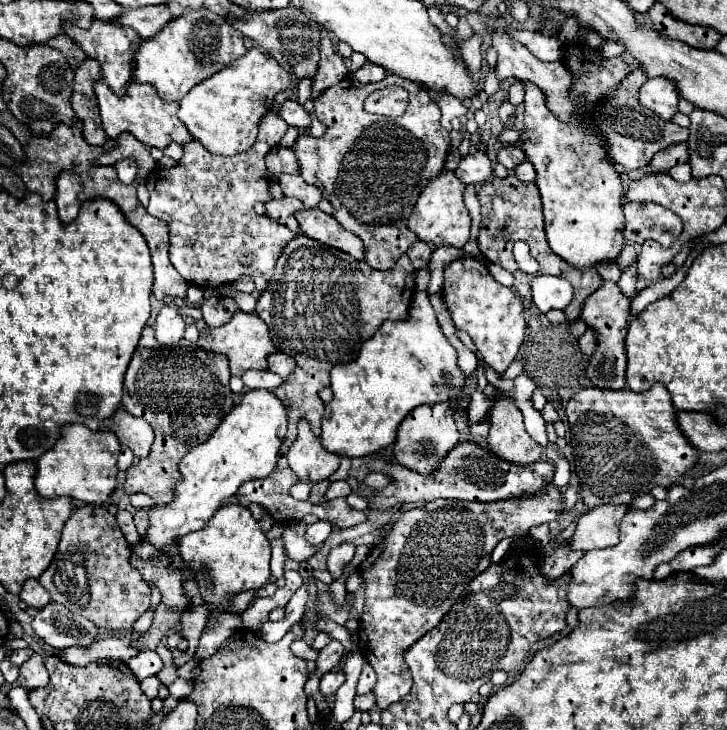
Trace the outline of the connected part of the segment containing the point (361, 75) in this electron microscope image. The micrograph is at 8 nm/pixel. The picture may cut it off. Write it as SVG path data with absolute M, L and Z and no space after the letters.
M365 63L361 69L357 69L353 73L353 77L361 83L369 83L369 81L381 81L385 77L385 69L377 67L375 63Z

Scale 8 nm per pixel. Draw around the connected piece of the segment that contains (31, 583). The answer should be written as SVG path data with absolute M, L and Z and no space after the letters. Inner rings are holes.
M27 579L23 583L23 589L19 593L19 597L29 605L29 607L35 607L35 609L41 609L43 605L47 605L51 601L49 593L41 587L41 583L37 579Z

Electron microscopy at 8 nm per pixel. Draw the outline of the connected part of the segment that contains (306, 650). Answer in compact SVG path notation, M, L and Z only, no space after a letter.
M296 640L291 645L291 651L295 656L304 658L305 660L316 661L319 655L319 652L310 648L303 640Z

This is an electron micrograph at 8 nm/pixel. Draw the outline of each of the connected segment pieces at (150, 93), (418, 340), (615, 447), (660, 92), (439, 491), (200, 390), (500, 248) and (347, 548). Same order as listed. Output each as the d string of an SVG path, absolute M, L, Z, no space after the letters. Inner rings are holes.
M97 81L95 95L99 101L99 111L101 111L101 119L103 119L103 129L107 133L107 137L115 139L119 133L129 131L133 133L141 143L149 145L149 147L167 147L171 141L177 141L181 145L189 143L193 137L187 131L187 127L183 127L183 123L177 117L177 109L179 103L167 103L159 97L157 89L151 83L135 83L131 81L127 85L127 91L123 95L115 95L103 81Z
M416 290L412 298L409 319L405 321L385 321L371 339L361 345L359 357L353 363L337 365L331 371L333 401L325 405L325 415L321 419L321 439L327 451L339 453L341 457L365 457L387 445L397 437L397 429L403 419L419 405L449 401L457 403L465 391L465 375L457 365L457 351L441 333L433 307L425 291Z
M655 383L643 393L633 393L629 389L613 391L613 389L597 389L587 387L573 395L567 403L567 419L571 429L571 447L575 459L575 471L581 481L581 499L583 503L593 509L603 503L627 503L631 505L635 495L649 493L655 485L669 487L673 485L697 459L697 449L689 445L689 441L681 435L675 413L677 409L671 403L671 395L665 385Z
M653 77L641 87L639 101L647 109L655 111L657 115L661 115L663 119L669 121L677 113L677 109L675 109L677 101L679 101L677 83L673 83L671 79L665 79L665 77Z
M459 441L449 455L445 455L439 461L439 471L433 475L419 475L417 471L397 463L395 459L385 461L385 459L369 459L369 471L375 473L385 473L393 481L387 483L381 491L377 491L373 497L369 497L369 509L379 511L379 513L389 513L395 505L405 505L405 503L427 503L435 501L439 497L447 499L465 499L465 501L499 501L499 499L509 499L509 497L519 497L519 495L531 495L541 491L549 481L553 481L553 471L555 467L549 465L547 461L537 461L529 465L517 465L517 463L505 463L493 455L483 445L477 445L473 441Z
M147 325L143 329L127 367L123 407L153 427L155 441L149 455L145 459L135 457L133 465L125 471L125 493L147 493L157 505L165 505L173 499L173 485L179 481L177 465L181 457L195 445L207 441L233 409L229 377L229 359L225 359L225 355L215 355L197 345L161 347L153 335L153 327Z
M509 175L509 177L505 177L505 179L493 179L493 181L483 183L483 185L479 187L477 197L479 197L479 201L481 201L481 215L483 215L481 231L479 231L479 249L481 249L481 253L483 253L491 263L501 265L501 267L505 267L507 271L511 271L511 273L515 275L515 285L513 285L513 287L515 287L515 291L517 291L523 299L527 299L527 301L531 299L531 285L529 285L529 283L531 283L539 273L541 273L541 275L555 275L555 277L567 279L567 281L573 285L575 295L573 295L571 305L565 309L565 315L567 315L569 319L577 319L577 317L581 315L581 307L583 307L585 299L587 299L595 289L599 289L599 285L603 283L603 279L599 277L599 273L595 271L595 267L585 267L585 269L571 267L569 263L565 263L561 257L557 257L557 255L551 251L551 247L547 245L545 229L543 229L543 211L541 211L541 197L539 197L537 185L535 185L535 183L521 183L515 175ZM515 241L525 241L525 243L531 247L531 255L539 261L539 271L537 271L537 275L523 273L523 271L517 267L517 263L515 263L515 259L513 259L513 255L511 255L511 249L513 249L513 243L515 243Z
M341 543L337 547L331 549L329 557L327 557L327 569L333 575L333 579L337 579L343 571L343 565L349 563L355 555L355 545L353 543Z

